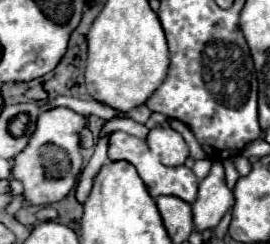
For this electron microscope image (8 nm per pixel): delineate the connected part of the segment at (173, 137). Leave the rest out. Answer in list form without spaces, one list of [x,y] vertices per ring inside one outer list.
[[[152,128],[146,136],[146,142],[152,154],[158,156],[166,166],[180,166],[188,158],[188,144],[172,128]]]

